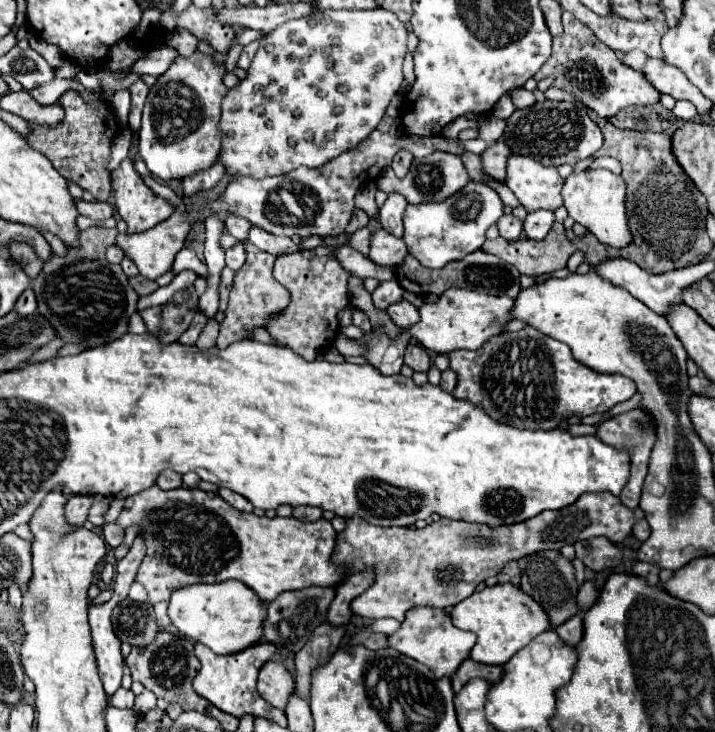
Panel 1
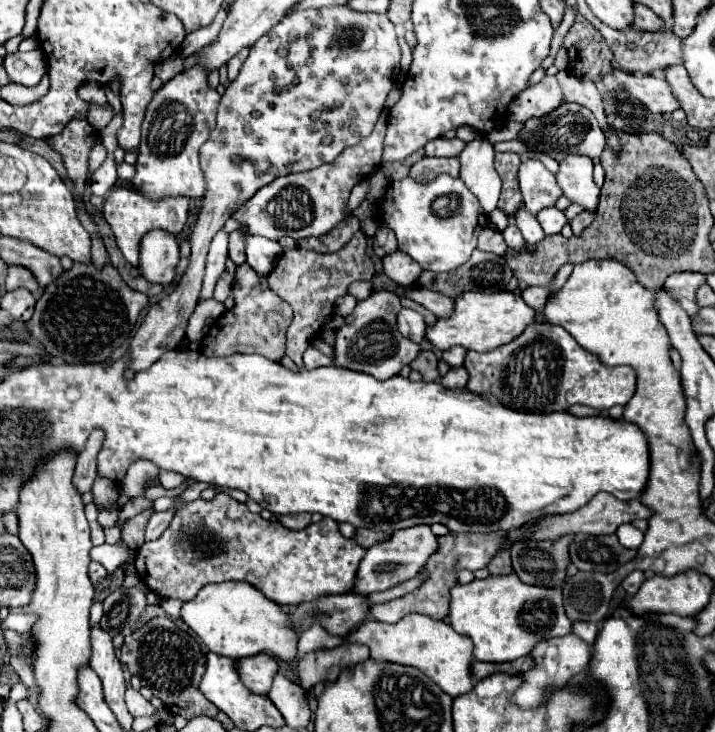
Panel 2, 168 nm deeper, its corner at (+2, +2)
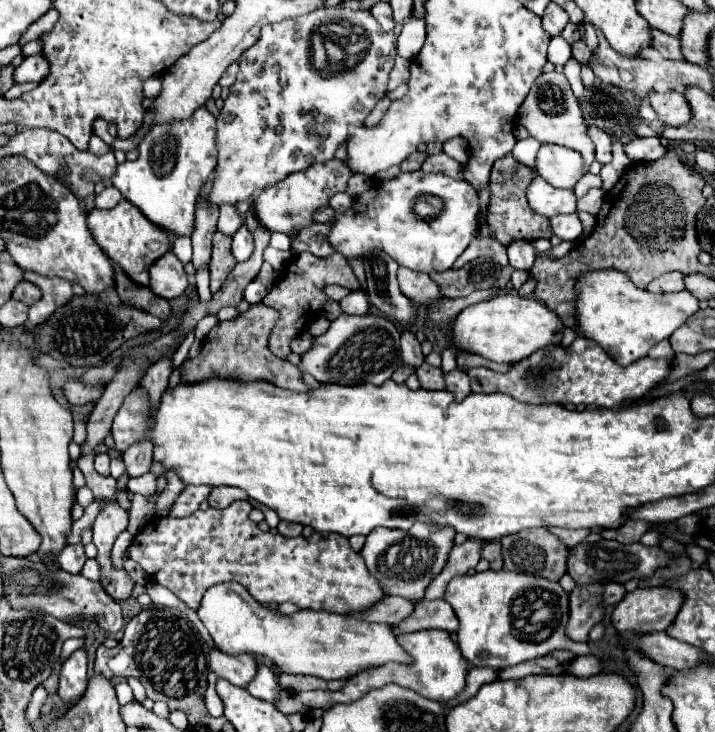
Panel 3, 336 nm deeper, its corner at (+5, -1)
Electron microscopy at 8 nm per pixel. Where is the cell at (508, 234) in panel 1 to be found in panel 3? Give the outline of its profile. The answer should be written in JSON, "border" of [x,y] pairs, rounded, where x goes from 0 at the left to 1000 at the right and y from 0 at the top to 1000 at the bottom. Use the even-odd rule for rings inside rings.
{"border":[[[723,328],[723,331],[712,333],[709,347],[712,347],[712,361],[720,369],[740,369],[751,352],[748,339],[734,328]]]}

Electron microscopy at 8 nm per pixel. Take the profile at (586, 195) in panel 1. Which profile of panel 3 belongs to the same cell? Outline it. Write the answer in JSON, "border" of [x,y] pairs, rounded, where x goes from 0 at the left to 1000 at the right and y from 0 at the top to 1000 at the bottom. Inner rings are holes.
{"border":[[[757,197],[748,230],[776,257],[801,257],[815,240],[813,210],[779,197]]]}

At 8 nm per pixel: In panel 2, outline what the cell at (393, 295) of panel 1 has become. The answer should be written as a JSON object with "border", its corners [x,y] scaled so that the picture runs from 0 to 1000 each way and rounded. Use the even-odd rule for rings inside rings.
{"border":[[[523,398],[515,408],[501,411],[495,428],[484,433],[484,444],[470,455],[470,499],[515,510],[531,520],[545,518],[559,510],[587,480],[587,471],[571,466],[554,447],[554,430],[562,422],[557,403],[545,398]]]}

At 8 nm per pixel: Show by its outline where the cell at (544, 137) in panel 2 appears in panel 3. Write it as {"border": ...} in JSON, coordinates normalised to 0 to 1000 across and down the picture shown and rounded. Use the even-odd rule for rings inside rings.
{"border":[[[824,175],[824,186],[835,199],[835,221],[841,224],[855,221],[855,186],[838,175]]]}

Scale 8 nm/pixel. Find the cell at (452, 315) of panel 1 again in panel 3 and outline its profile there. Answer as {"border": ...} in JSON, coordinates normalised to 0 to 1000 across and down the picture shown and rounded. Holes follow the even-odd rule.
{"border":[[[706,402],[650,421],[636,437],[631,462],[645,478],[656,478],[690,495],[720,497],[723,492],[731,492],[751,478],[759,478],[765,473],[782,473],[787,462],[787,440],[779,426],[773,426],[768,418],[757,415],[748,407]]]}

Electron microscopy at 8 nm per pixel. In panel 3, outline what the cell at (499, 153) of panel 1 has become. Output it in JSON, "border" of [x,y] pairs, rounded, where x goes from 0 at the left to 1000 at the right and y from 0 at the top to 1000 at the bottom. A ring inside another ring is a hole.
{"border":[[[715,210],[703,213],[690,224],[687,232],[687,273],[681,287],[681,306],[687,314],[687,325],[701,331],[703,336],[715,333],[717,328],[754,328],[754,325],[771,325],[773,317],[768,311],[768,298],[754,295],[745,290],[734,273],[734,257],[740,254],[740,246],[745,243],[745,232],[729,221],[723,221]]]}

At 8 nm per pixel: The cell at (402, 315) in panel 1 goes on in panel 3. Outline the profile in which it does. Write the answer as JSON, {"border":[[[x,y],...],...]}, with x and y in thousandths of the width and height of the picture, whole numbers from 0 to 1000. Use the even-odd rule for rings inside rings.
{"border":[[[566,454],[561,459],[561,489],[566,497],[586,503],[594,495],[594,486],[589,481],[589,470],[583,467],[583,462],[575,454]]]}

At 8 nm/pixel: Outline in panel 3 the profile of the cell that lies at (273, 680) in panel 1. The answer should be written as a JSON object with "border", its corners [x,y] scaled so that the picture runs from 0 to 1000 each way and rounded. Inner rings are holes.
{"border":[[[295,885],[290,893],[292,913],[312,929],[343,940],[359,918],[359,902],[357,896],[320,896],[315,891],[303,891],[303,885]]]}

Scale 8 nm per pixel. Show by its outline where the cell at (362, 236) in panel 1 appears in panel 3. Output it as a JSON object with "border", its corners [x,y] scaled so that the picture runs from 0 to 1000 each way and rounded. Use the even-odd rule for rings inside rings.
{"border":[[[421,344],[415,352],[410,352],[407,358],[399,361],[390,385],[368,407],[371,418],[379,418],[390,426],[390,437],[385,440],[385,445],[376,456],[376,478],[385,486],[399,489],[399,486],[407,484],[407,478],[404,478],[407,462],[413,462],[424,451],[424,445],[432,437],[438,437],[446,429],[446,423],[452,421],[452,415],[457,410],[457,404],[452,399],[452,391],[457,391],[457,388],[471,388],[485,393],[485,396],[499,396],[502,393],[502,385],[497,380],[491,363],[485,361],[485,355],[477,347],[463,347],[457,352],[443,352],[432,344]]]}

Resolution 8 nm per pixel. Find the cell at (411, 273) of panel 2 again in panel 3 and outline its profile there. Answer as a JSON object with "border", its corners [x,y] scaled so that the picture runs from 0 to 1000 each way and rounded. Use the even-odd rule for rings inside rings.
{"border":[[[558,366],[558,391],[572,410],[589,418],[600,418],[620,407],[617,393],[611,393],[611,388],[600,380],[600,374],[578,372],[572,366]]]}

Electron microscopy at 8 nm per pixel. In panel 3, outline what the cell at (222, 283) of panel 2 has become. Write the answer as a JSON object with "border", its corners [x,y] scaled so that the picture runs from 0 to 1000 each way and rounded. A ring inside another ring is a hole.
{"border":[[[301,317],[298,322],[298,350],[295,350],[295,399],[309,396],[315,380],[329,366],[329,352],[323,347],[323,322]]]}

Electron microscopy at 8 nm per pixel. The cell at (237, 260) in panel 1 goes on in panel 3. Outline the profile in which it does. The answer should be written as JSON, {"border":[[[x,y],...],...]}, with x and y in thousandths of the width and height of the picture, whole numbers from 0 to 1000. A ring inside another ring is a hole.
{"border":[[[340,306],[329,320],[326,320],[326,350],[331,358],[343,358],[348,355],[348,350],[354,347],[354,320],[348,317],[348,311]]]}

